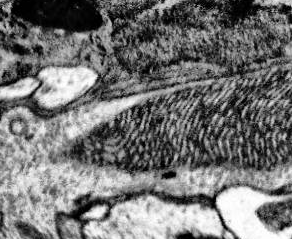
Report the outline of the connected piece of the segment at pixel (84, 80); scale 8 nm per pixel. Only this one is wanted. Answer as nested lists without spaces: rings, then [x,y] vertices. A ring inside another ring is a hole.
[[[84,64],[44,66],[38,70],[36,76],[42,84],[32,94],[32,100],[38,108],[50,112],[58,112],[72,104],[74,100],[82,98],[100,80],[100,74],[92,66]]]

